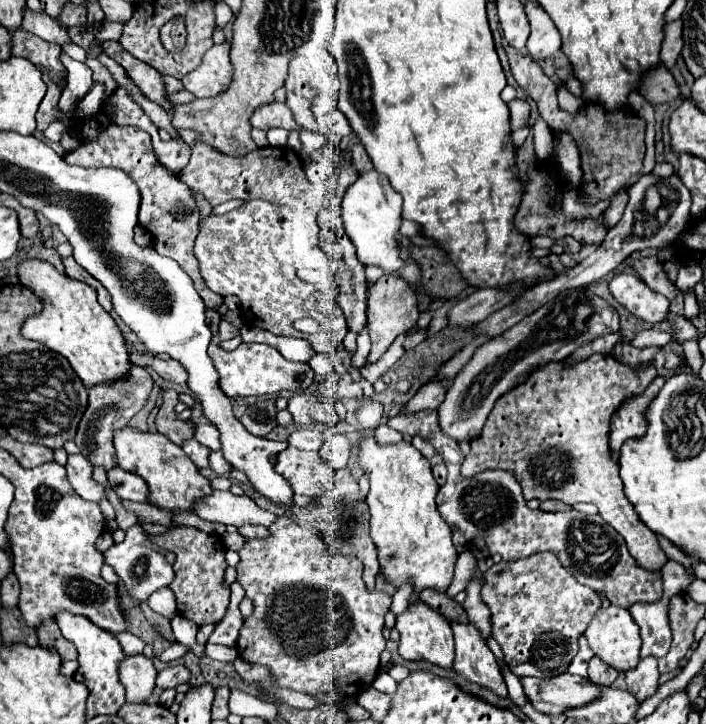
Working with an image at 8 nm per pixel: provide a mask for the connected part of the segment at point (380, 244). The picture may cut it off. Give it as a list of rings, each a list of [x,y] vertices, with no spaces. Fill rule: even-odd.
[[[377,170],[361,174],[345,192],[341,202],[341,218],[347,236],[357,248],[357,258],[363,264],[375,264],[385,270],[385,274],[395,274],[405,262],[399,258],[399,250],[395,246],[395,234],[401,224],[401,194],[395,192],[385,174]]]

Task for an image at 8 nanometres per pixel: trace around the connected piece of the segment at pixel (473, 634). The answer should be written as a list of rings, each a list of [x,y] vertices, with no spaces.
[[[451,624],[455,634],[455,670],[465,680],[489,688],[499,698],[507,698],[507,684],[489,646],[479,638],[475,626]]]

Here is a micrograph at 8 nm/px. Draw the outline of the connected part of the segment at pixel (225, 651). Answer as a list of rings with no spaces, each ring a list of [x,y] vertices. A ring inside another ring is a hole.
[[[207,643],[205,652],[209,658],[221,662],[233,662],[237,658],[237,652],[233,648],[218,644]]]

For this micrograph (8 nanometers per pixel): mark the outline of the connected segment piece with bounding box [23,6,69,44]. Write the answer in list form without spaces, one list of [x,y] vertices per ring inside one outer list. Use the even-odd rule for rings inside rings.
[[[27,6],[23,8],[23,18],[25,18],[25,30],[47,40],[47,42],[55,42],[55,44],[65,44],[69,42],[67,32],[55,22],[51,20],[47,14],[43,12],[33,12]]]

